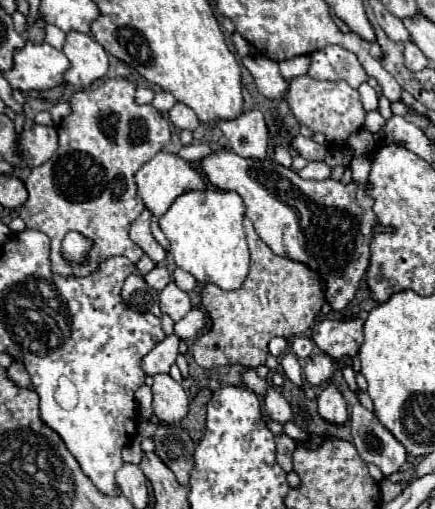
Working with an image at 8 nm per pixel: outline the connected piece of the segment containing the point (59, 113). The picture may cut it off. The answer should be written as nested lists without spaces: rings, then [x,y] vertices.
[[[68,101],[56,103],[56,105],[50,109],[50,113],[52,113],[52,119],[54,119],[56,125],[58,125],[66,115],[70,115],[70,103],[68,103]]]

